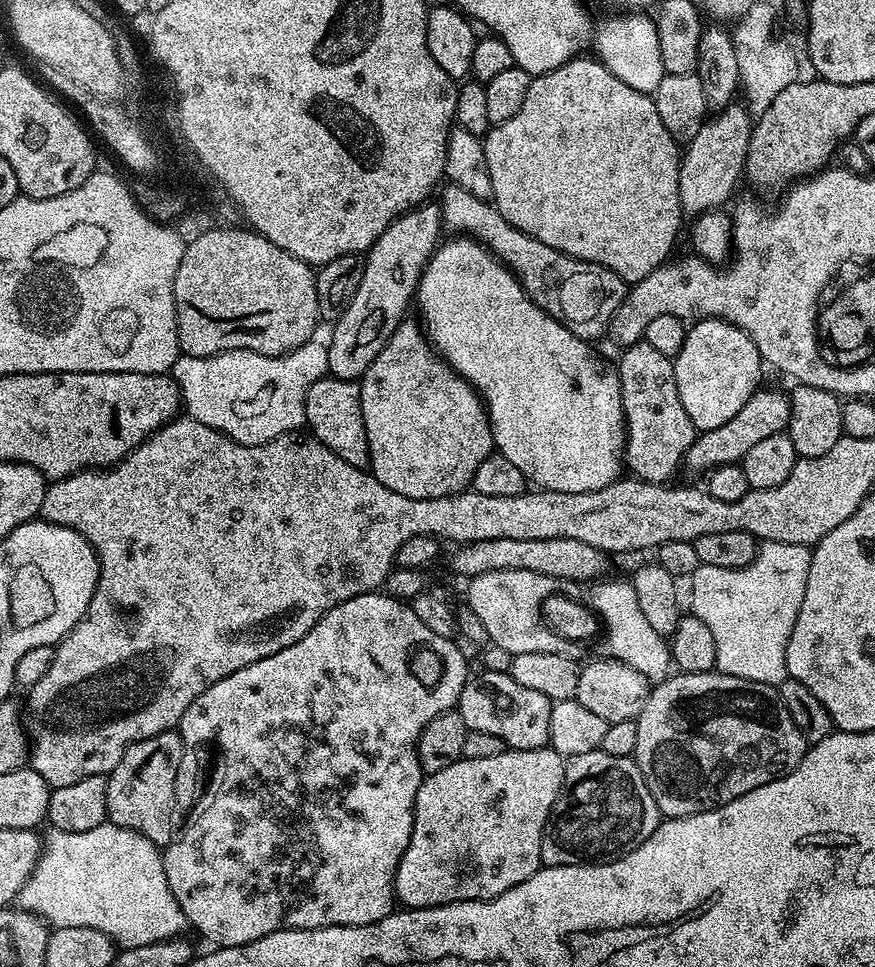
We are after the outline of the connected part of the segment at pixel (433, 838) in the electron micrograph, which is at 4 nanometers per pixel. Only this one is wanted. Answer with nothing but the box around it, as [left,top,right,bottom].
[395,746,565,909]

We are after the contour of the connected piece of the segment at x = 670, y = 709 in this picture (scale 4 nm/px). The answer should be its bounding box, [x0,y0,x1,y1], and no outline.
[634,670,810,817]

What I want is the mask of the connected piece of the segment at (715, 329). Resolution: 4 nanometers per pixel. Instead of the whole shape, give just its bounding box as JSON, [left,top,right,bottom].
[674,320,761,432]

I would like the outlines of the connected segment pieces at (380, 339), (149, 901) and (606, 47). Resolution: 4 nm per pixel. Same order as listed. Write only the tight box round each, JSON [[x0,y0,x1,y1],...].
[[326,202,442,381],[18,822,189,949],[592,14,665,93]]

